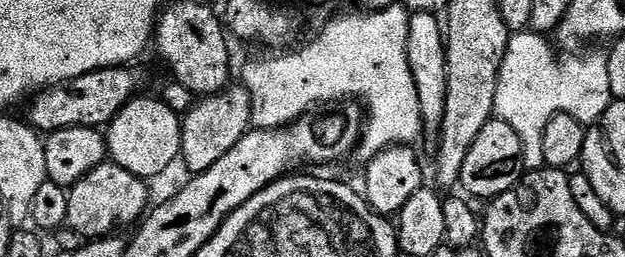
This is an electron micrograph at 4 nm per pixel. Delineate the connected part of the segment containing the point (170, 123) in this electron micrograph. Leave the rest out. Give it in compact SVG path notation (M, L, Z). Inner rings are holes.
M140 95L120 110L105 130L106 148L113 164L143 179L158 177L182 152L182 122L165 101Z

